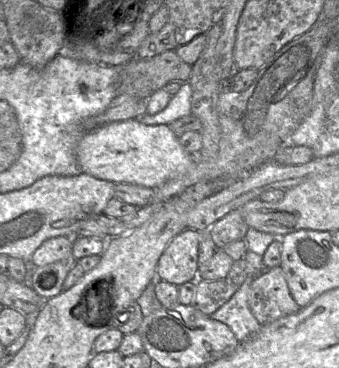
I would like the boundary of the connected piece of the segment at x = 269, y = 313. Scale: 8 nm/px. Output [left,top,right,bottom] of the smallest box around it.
[248,265,300,326]

